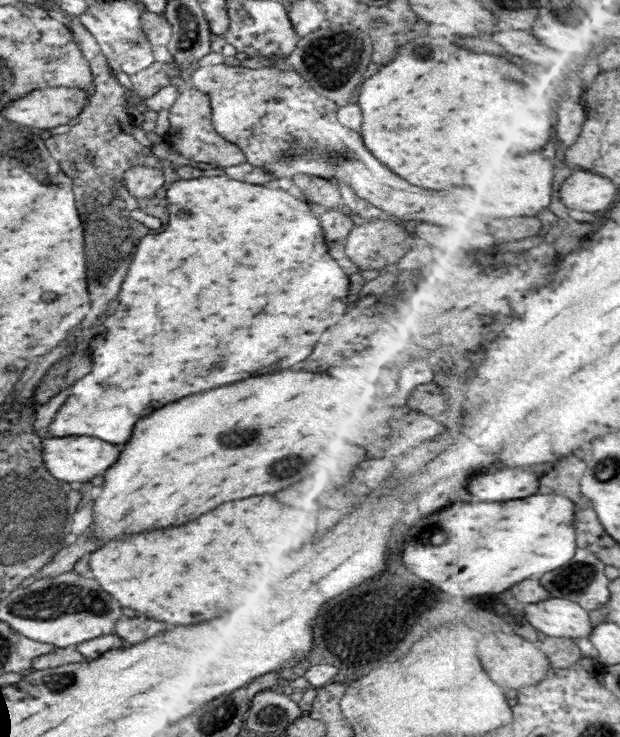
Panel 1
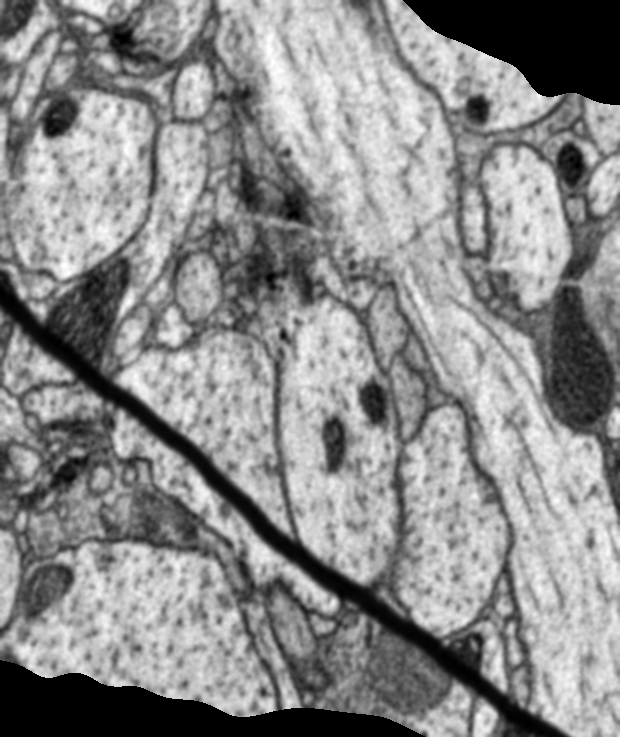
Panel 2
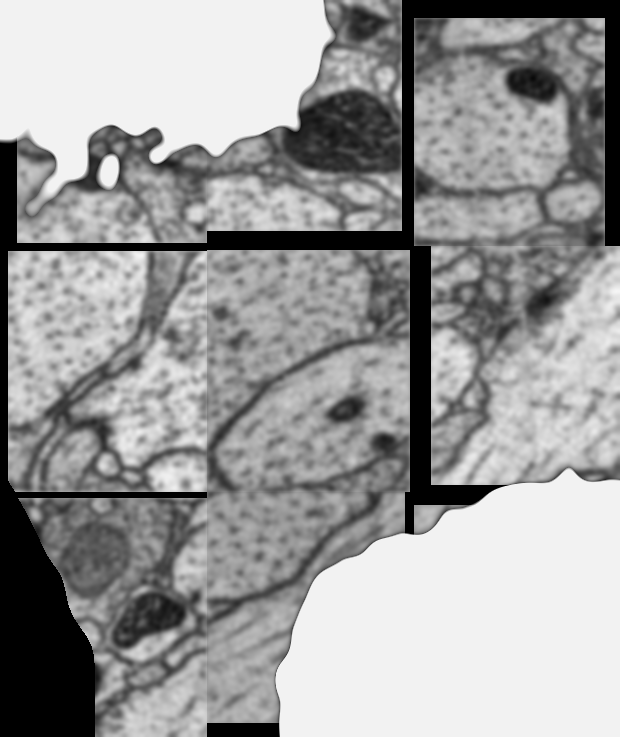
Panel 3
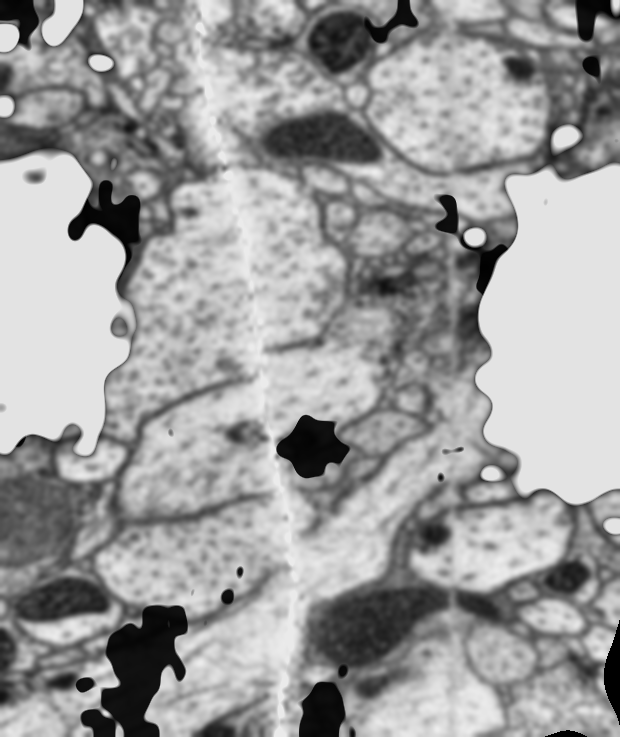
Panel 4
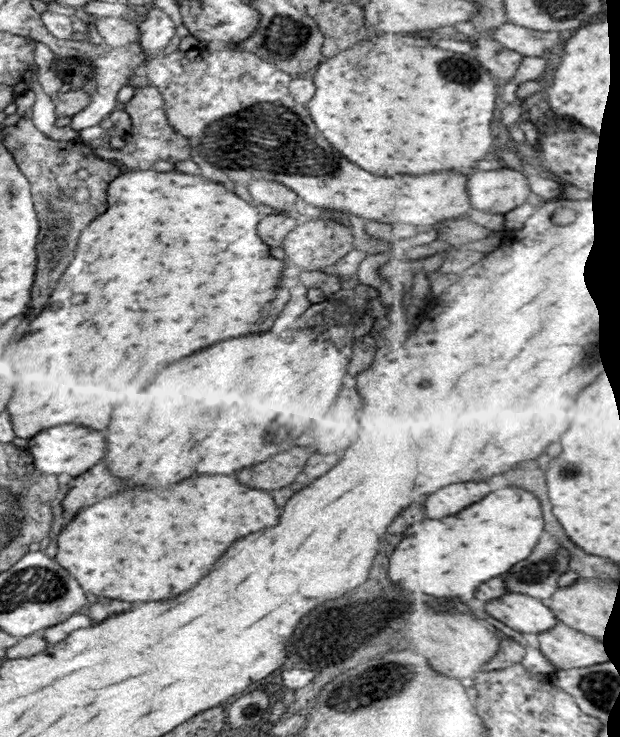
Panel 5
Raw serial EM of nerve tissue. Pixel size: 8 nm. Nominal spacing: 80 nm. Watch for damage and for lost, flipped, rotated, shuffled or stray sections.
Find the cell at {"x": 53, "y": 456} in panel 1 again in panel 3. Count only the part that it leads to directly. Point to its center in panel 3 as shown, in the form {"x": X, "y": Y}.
{"x": 182, "y": 475}

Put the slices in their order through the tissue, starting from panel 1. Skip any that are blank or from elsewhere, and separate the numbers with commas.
1, 4, 2, 5, 3

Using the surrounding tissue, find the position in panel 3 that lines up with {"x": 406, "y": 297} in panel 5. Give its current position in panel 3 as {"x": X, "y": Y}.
{"x": 529, "y": 288}

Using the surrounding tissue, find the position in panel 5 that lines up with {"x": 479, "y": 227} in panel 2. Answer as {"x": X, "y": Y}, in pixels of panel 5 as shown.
{"x": 453, "y": 500}

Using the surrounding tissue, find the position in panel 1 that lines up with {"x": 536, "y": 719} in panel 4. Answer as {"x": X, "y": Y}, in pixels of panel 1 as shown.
{"x": 542, "y": 720}

